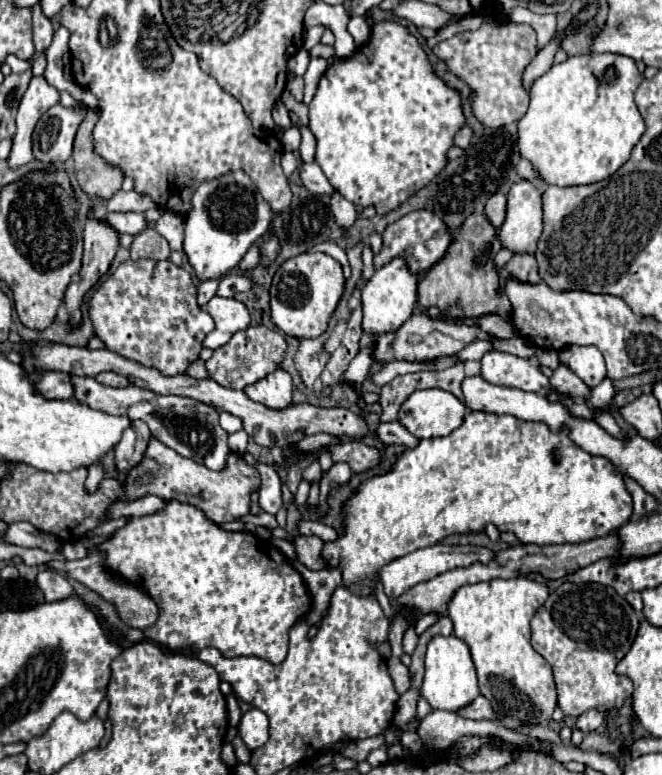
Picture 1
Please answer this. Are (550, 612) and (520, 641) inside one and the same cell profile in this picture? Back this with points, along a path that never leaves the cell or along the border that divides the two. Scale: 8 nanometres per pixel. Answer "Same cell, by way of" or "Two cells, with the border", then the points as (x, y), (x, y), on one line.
Two cells, with the border (549, 591), (549, 598), (543, 606), (540, 606), (536, 615), (531, 619), (530, 626), (531, 643), (534, 650), (541, 654), (551, 667)

